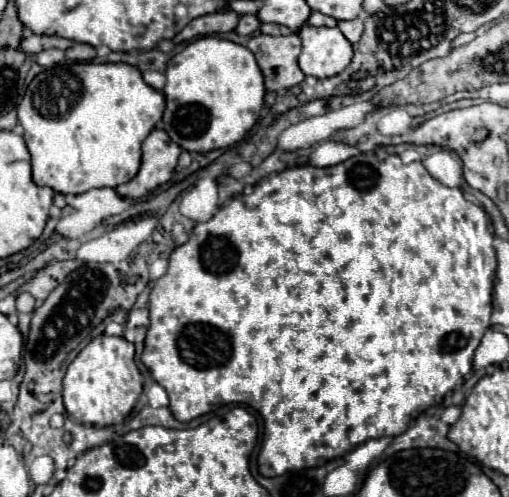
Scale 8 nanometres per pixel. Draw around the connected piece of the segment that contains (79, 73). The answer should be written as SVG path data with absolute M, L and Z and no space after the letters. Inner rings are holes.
M67 63L67 65L57 65L51 67L43 73L39 73L27 87L27 93L23 95L21 103L17 105L17 117L19 117L19 125L23 127L23 139L25 145L31 153L31 167L33 167L33 181L37 185L45 185L51 187L55 193L63 193L63 195L79 195L85 193L89 189L101 189L101 187L119 187L121 183L127 183L135 177L135 173L139 171L139 163L141 163L141 143L145 141L145 137L151 133L151 129L155 127L155 123L161 119L163 115L163 93L151 89L143 77L141 71L137 67L125 65L125 63Z

